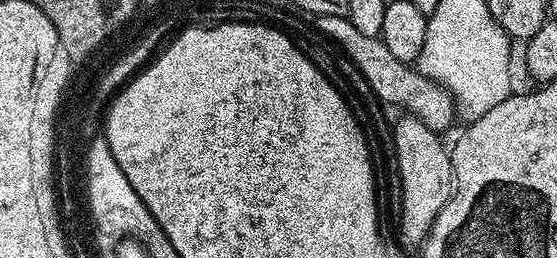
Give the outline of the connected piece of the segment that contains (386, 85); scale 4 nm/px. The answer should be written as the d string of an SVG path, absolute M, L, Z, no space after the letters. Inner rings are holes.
M318 16L315 17L316 28L324 36L329 36L346 55L352 59L354 67L360 71L359 79L368 83L368 88L384 104L397 104L404 108L405 113L426 122L438 134L444 131L455 121L458 116L456 101L452 95L434 82L429 76L423 76L415 67L403 64L390 50L386 50L383 40L379 36L367 36L362 34L348 21L347 16Z

